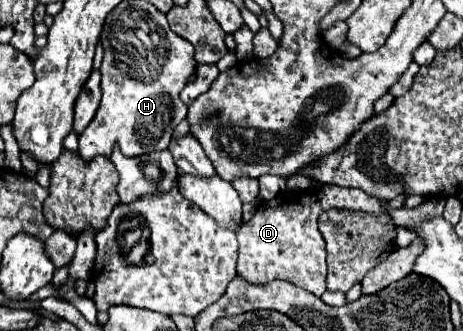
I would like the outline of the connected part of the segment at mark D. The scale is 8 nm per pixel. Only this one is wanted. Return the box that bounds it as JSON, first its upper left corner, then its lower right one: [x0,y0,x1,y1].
[237,184,385,296]

